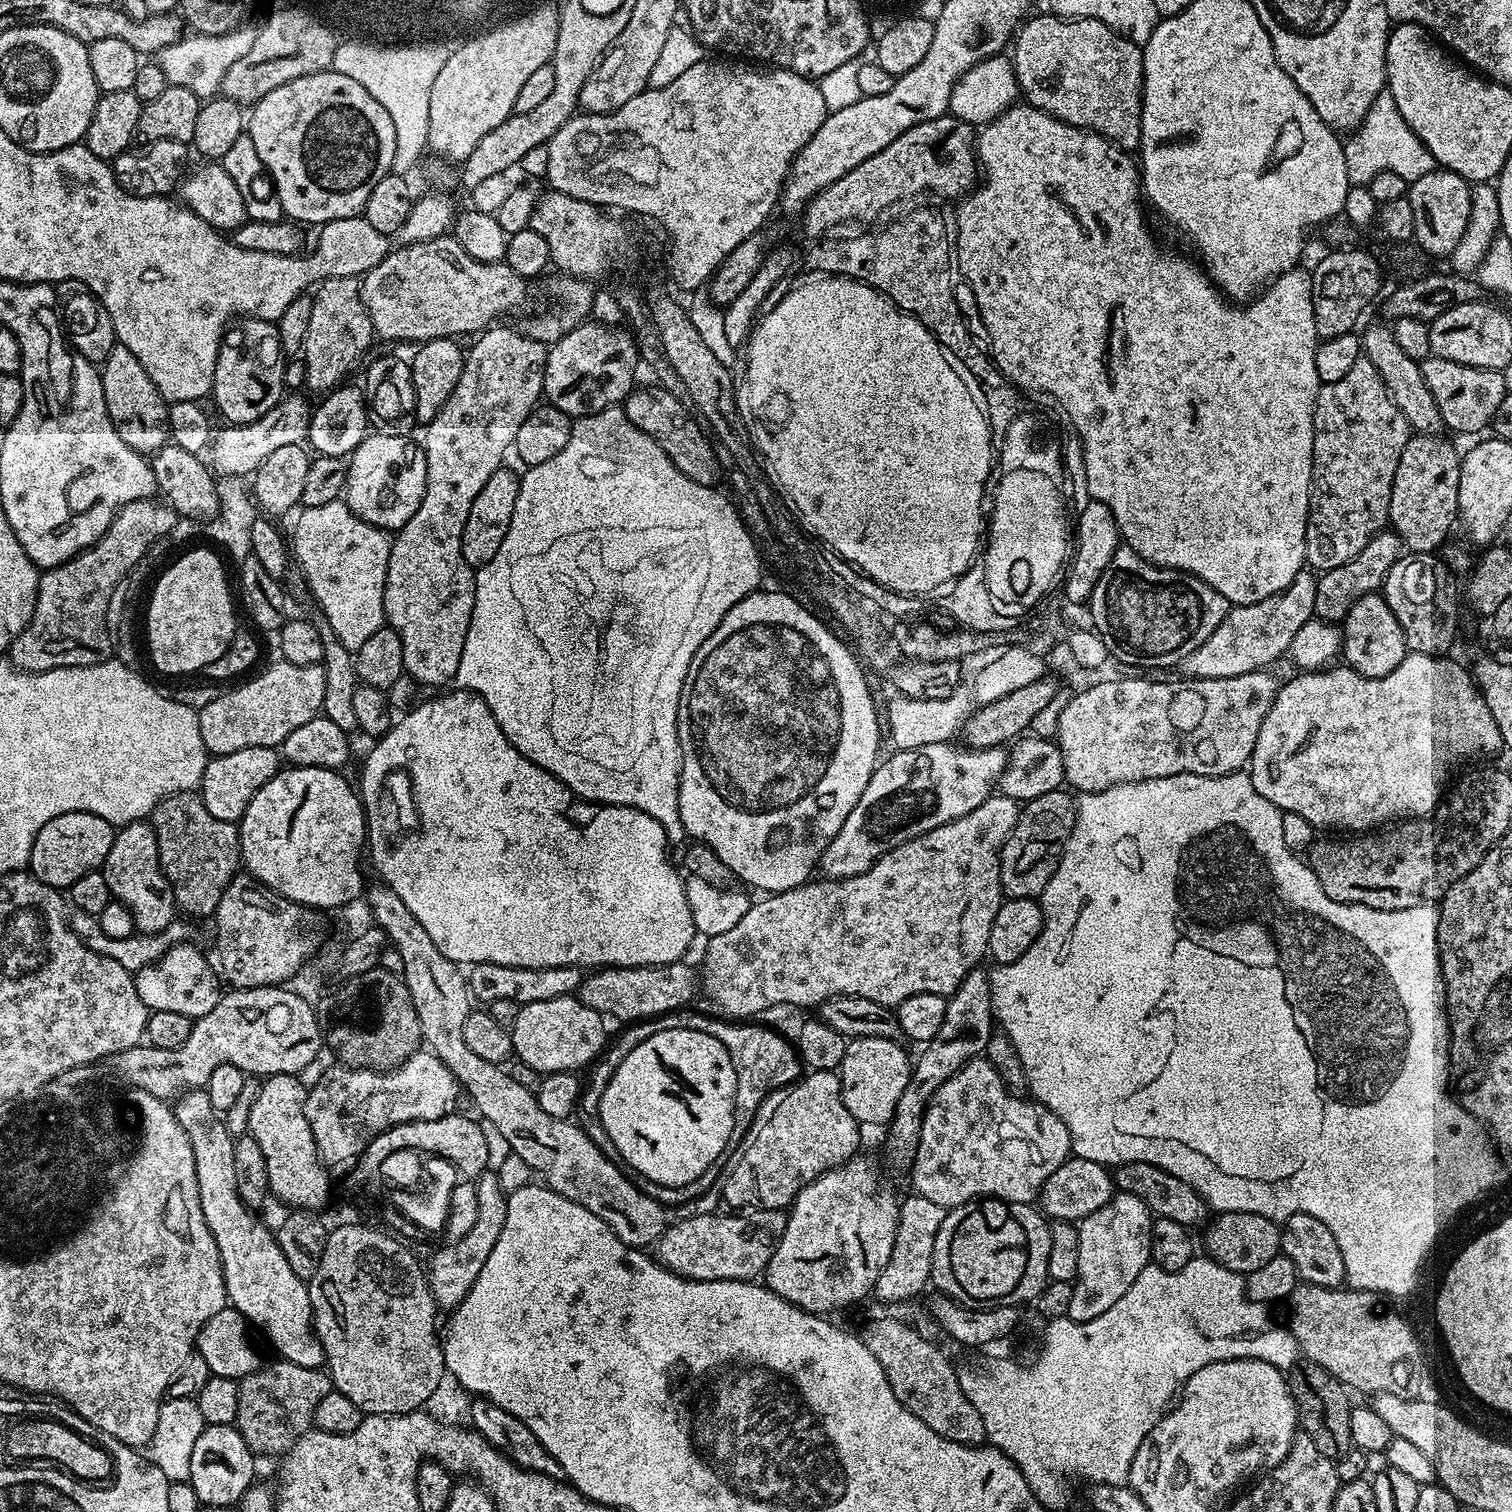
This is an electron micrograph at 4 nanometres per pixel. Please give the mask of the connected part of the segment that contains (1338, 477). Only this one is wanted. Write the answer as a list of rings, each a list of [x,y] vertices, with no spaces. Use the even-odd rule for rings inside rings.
[[[1360,359],[1354,362],[1354,366],[1338,382],[1321,384],[1318,390],[1318,398],[1314,406],[1314,450],[1312,451],[1312,491],[1314,495],[1308,499],[1308,521],[1306,522],[1306,554],[1304,555],[1307,567],[1317,573],[1334,570],[1334,566],[1342,566],[1355,558],[1370,538],[1374,538],[1379,532],[1385,531],[1388,524],[1388,511],[1390,510],[1390,490],[1394,486],[1394,470],[1398,470],[1398,458],[1402,458],[1402,450],[1406,450],[1406,442],[1410,435],[1410,429],[1402,410],[1394,406],[1378,370],[1374,370],[1374,362]]]

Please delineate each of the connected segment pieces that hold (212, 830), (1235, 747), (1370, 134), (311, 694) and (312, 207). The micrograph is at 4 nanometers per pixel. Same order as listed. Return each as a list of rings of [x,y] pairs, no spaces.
[[[176,792],[173,796],[166,797],[153,810],[150,823],[158,842],[160,865],[166,878],[172,884],[177,909],[183,915],[185,912],[188,916],[215,917],[216,907],[226,886],[232,877],[237,875],[242,864],[239,827],[233,821],[214,818],[214,814],[210,814],[210,810],[206,810],[202,798],[196,792]]]
[[[1261,670],[1250,674],[1238,674],[1234,678],[1179,678],[1180,680],[1139,680],[1136,676],[1128,676],[1125,680],[1100,680],[1089,688],[1081,690],[1077,696],[1073,695],[1062,710],[1058,718],[1058,726],[1054,743],[1060,747],[1065,781],[1076,787],[1077,793],[1101,792],[1115,784],[1129,784],[1142,782],[1154,778],[1166,778],[1178,774],[1198,774],[1199,776],[1228,776],[1232,772],[1239,772],[1251,761],[1252,751],[1258,742],[1258,730],[1262,730],[1262,722],[1270,710],[1276,697],[1278,680],[1271,676],[1271,671]]]
[[[1387,90],[1374,98],[1366,118],[1351,136],[1352,141],[1344,144],[1349,185],[1367,186],[1374,174],[1382,174],[1382,170],[1402,174],[1402,178],[1411,182],[1422,178],[1422,174],[1433,172],[1438,166],[1430,150],[1426,150],[1426,146],[1418,138],[1418,134],[1414,134],[1414,130],[1406,126],[1406,118],[1402,118],[1398,105]]]
[[[277,662],[265,670],[261,676],[240,684],[237,688],[221,691],[220,696],[211,701],[205,708],[199,709],[198,730],[202,730],[202,742],[212,756],[234,754],[234,750],[246,750],[246,746],[266,746],[276,748],[283,745],[287,738],[298,726],[310,722],[321,715],[326,694],[326,674],[323,664],[314,666],[294,666]]]
[[[331,70],[306,74],[302,78],[294,78],[294,82],[286,82],[286,86],[277,86],[276,89],[270,90],[270,94],[266,94],[266,98],[251,105],[246,116],[246,135],[254,138],[258,158],[262,158],[264,171],[270,177],[272,186],[276,190],[276,196],[280,199],[284,216],[289,221],[299,222],[301,225],[304,223],[323,226],[329,224],[331,220],[350,220],[359,217],[370,198],[370,190],[374,190],[374,186],[378,186],[378,182],[382,182],[382,178],[386,178],[392,172],[396,135],[394,134],[394,122],[390,118],[390,114],[386,114],[386,106],[382,106],[382,102],[378,102],[378,98],[372,97],[370,90],[366,90],[366,86],[354,82],[354,78],[346,78],[346,74],[338,74]]]

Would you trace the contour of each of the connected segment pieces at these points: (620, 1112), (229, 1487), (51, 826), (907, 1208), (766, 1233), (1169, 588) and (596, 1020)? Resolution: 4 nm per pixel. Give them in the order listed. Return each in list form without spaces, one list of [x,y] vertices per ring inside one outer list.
[[[662,1030],[658,1034],[646,1038],[646,1042],[634,1046],[634,1050],[630,1050],[630,1054],[626,1054],[626,1058],[622,1058],[618,1070],[614,1070],[614,1074],[600,1099],[598,1113],[598,1124],[604,1127],[609,1142],[616,1147],[617,1153],[615,1152],[615,1155],[627,1167],[633,1168],[635,1172],[646,1178],[650,1178],[650,1182],[658,1182],[662,1186],[686,1186],[686,1182],[694,1182],[694,1178],[706,1174],[706,1170],[710,1170],[710,1166],[721,1159],[719,1156],[727,1150],[728,1143],[733,1143],[732,1131],[735,1121],[736,1075],[734,1074],[734,1062],[730,1062],[730,1054],[726,1050],[726,1046],[722,1046],[722,1042],[718,1042],[718,1038],[714,1038],[710,1034],[702,1034],[702,1030]]]
[[[209,1424],[204,1427],[191,1451],[187,1483],[194,1486],[194,1494],[198,1494],[205,1509],[210,1506],[236,1506],[239,1505],[242,1494],[246,1494],[246,1490],[257,1479],[256,1463],[257,1457],[246,1446],[242,1434],[235,1426]]]
[[[89,812],[62,814],[38,830],[38,838],[34,838],[28,859],[28,868],[32,875],[46,882],[46,886],[67,890],[74,882],[78,882],[78,878],[82,878],[82,874],[103,869],[106,854],[110,854],[115,837],[114,825],[106,822],[106,818],[98,818]]]
[[[915,1194],[899,1201],[897,1232],[894,1238],[890,1262],[878,1274],[874,1289],[875,1299],[885,1300],[888,1304],[900,1304],[911,1296],[916,1296],[924,1287],[929,1287],[932,1279],[932,1259],[934,1258],[934,1238],[938,1238],[938,1226],[942,1226],[945,1209],[930,1198]]]
[[[728,1214],[732,1216],[688,1216],[669,1223],[654,1245],[654,1256],[664,1267],[687,1280],[751,1280],[755,1281],[768,1267],[770,1258],[784,1232],[785,1217],[780,1214]]]
[[[1121,546],[1114,550],[1114,558],[1110,558],[1106,570],[1102,570],[1102,578],[1092,591],[1090,601],[1092,607],[1091,627],[1105,643],[1109,657],[1113,661],[1121,660],[1124,664],[1133,664],[1136,668],[1168,668],[1179,665],[1186,659],[1226,618],[1230,607],[1226,598],[1218,594],[1206,582],[1188,572],[1179,572],[1173,568],[1159,568],[1156,564],[1146,562],[1133,548]]]
[[[575,995],[530,1002],[521,1007],[512,1023],[512,1051],[515,1059],[541,1074],[587,1069],[606,1047],[604,1024],[605,1017],[590,1010]]]

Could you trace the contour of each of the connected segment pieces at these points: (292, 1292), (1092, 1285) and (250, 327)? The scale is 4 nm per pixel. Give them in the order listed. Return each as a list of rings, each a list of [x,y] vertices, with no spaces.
[[[204,1090],[185,1092],[175,1101],[174,1111],[178,1126],[182,1126],[190,1142],[190,1150],[194,1150],[198,1202],[202,1206],[202,1218],[218,1246],[231,1307],[237,1308],[249,1325],[257,1324],[264,1331],[279,1359],[294,1362],[294,1366],[320,1368],[324,1364],[324,1351],[312,1322],[307,1283],[290,1270],[290,1262],[286,1262],[286,1254],[282,1254],[273,1229],[267,1228],[256,1217],[257,1213],[240,1201],[238,1177],[234,1174],[236,1141],[226,1130],[221,1113],[210,1106]]]
[[[1117,1191],[1106,1206],[1100,1210],[1094,1210],[1084,1220],[1079,1221],[1076,1234],[1076,1279],[1072,1290],[1072,1301],[1067,1319],[1081,1324],[1090,1322],[1090,1318],[1098,1318],[1098,1314],[1103,1314],[1105,1310],[1110,1310],[1126,1290],[1130,1290],[1130,1285],[1134,1283],[1134,1278],[1142,1274],[1144,1267],[1150,1263],[1150,1234],[1152,1233],[1152,1212],[1142,1202],[1142,1198],[1134,1198],[1134,1194]]]
[[[244,318],[229,327],[224,333],[224,341],[220,343],[210,393],[210,400],[216,403],[217,410],[225,416],[228,424],[249,424],[262,418],[262,414],[269,412],[285,395],[284,359],[286,359],[286,353],[280,347],[280,335],[273,321]]]

